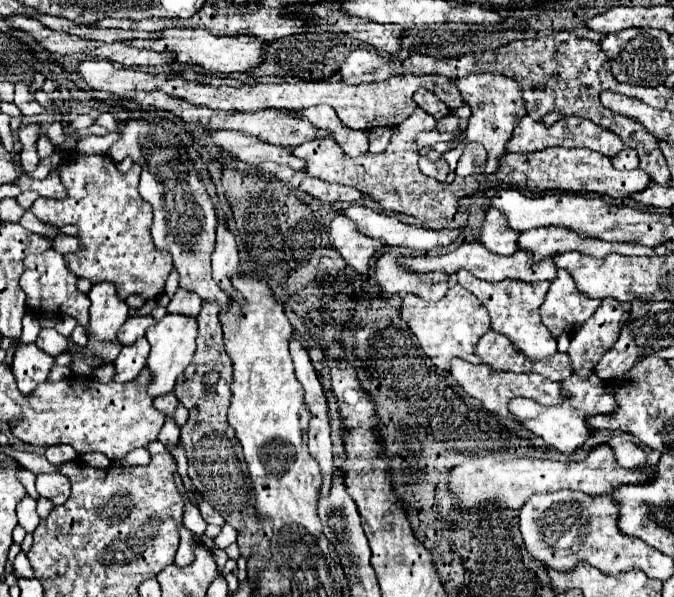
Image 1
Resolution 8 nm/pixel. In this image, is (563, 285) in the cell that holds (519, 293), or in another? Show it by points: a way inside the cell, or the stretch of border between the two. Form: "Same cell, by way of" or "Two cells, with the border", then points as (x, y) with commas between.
Two cells, with the border (551, 281), (550, 289), (539, 311), (542, 324), (550, 330), (551, 335), (556, 339)

